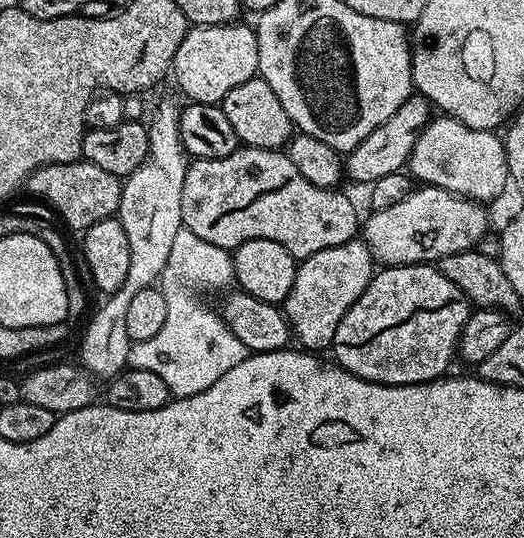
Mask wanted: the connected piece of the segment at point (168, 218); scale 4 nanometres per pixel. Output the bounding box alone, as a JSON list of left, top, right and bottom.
[77,105,188,379]

